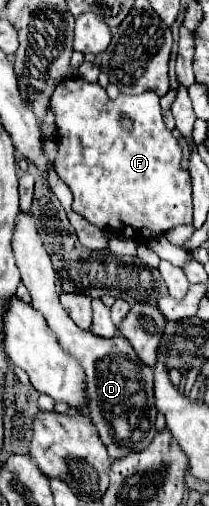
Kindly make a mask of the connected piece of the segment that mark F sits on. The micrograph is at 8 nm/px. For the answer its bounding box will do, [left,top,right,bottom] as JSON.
[51,78,191,242]

